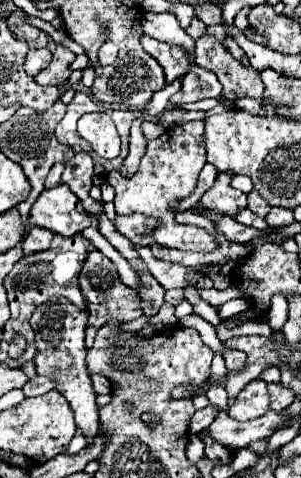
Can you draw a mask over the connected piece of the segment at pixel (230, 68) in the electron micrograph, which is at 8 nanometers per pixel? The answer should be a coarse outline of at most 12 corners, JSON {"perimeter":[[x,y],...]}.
{"perimeter":[[212,35],[196,41],[196,63],[218,75],[224,99],[262,105],[260,71],[244,67]]}

